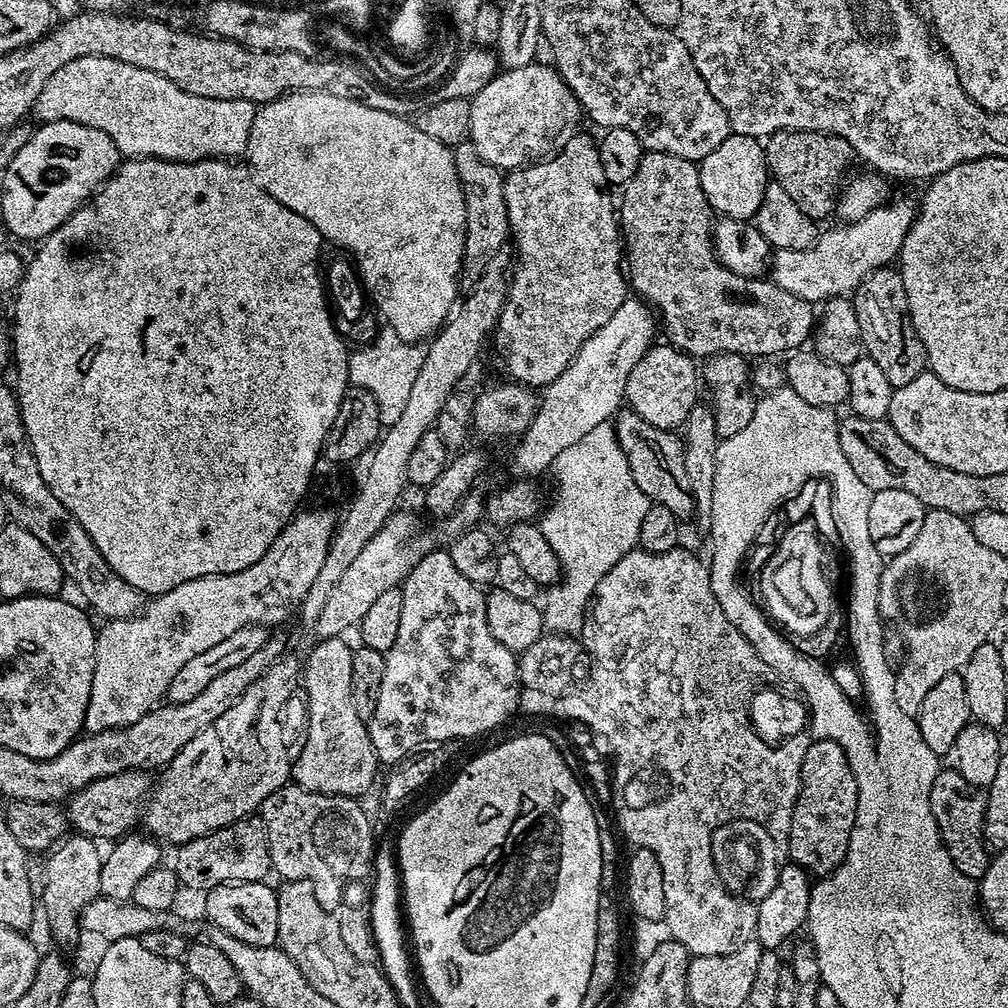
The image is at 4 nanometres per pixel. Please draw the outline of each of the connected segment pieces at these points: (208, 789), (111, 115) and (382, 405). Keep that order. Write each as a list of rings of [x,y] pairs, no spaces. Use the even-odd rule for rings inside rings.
[[[285,654],[280,657],[276,663],[270,666],[270,670],[266,670],[266,674],[262,674],[262,678],[258,678],[258,682],[254,682],[254,686],[246,689],[246,694],[242,694],[242,698],[238,698],[238,702],[234,702],[234,706],[230,706],[230,710],[226,710],[226,714],[222,714],[214,722],[210,722],[210,726],[206,726],[206,730],[198,730],[198,734],[194,734],[194,738],[190,738],[190,742],[186,742],[186,746],[182,746],[182,750],[178,750],[178,754],[174,754],[174,758],[168,764],[165,764],[159,773],[160,785],[151,789],[150,795],[142,809],[142,828],[149,837],[155,838],[157,841],[163,842],[165,845],[179,846],[190,842],[194,838],[202,838],[206,834],[210,834],[219,828],[230,826],[234,822],[244,819],[245,816],[251,816],[259,809],[261,802],[266,798],[270,798],[270,794],[274,794],[274,790],[284,787],[290,780],[290,756],[288,760],[288,748],[284,745],[284,728],[280,725],[280,715],[284,712],[284,707],[288,704],[288,699],[292,696],[292,691],[298,688],[298,681],[302,676],[302,660],[301,657]]]
[[[87,56],[66,62],[42,86],[39,100],[34,105],[40,111],[40,120],[69,120],[82,122],[82,126],[94,126],[110,134],[121,157],[139,158],[153,156],[159,160],[177,160],[191,164],[193,160],[209,158],[240,158],[247,153],[250,130],[254,126],[257,105],[248,100],[215,100],[198,94],[190,94],[179,88],[173,80],[154,70],[142,70],[142,66],[130,66],[130,62],[118,62],[118,58]]]
[[[381,329],[370,344],[363,345],[349,355],[348,378],[353,387],[369,390],[379,406],[379,418],[383,427],[398,422],[410,398],[411,387],[418,378],[418,371],[425,361],[426,350],[419,343],[406,341],[394,334],[392,329]]]

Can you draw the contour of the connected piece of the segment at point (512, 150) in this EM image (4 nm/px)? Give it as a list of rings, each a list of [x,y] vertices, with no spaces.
[[[533,62],[526,66],[497,71],[495,78],[486,82],[486,86],[482,86],[482,90],[478,90],[478,94],[471,99],[468,139],[474,142],[474,150],[478,150],[478,158],[482,158],[482,162],[494,166],[497,170],[523,168],[525,164],[547,157],[557,143],[556,135],[564,131],[567,133],[569,131],[567,128],[576,119],[581,119],[580,103],[566,86],[559,72],[551,63],[540,63]]]

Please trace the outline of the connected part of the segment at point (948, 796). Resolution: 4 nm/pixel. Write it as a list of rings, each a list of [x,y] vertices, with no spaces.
[[[945,767],[930,786],[930,810],[936,819],[936,828],[950,854],[950,862],[972,880],[979,882],[986,874],[990,848],[984,839],[984,815],[987,810],[987,791],[962,778],[955,767]]]

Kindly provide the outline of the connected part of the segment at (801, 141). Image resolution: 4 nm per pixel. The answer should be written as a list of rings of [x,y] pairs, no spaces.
[[[788,128],[767,137],[763,146],[771,179],[794,198],[803,214],[815,222],[822,222],[831,212],[833,215],[837,211],[838,193],[854,161],[852,147],[846,138],[829,132],[796,132]]]

